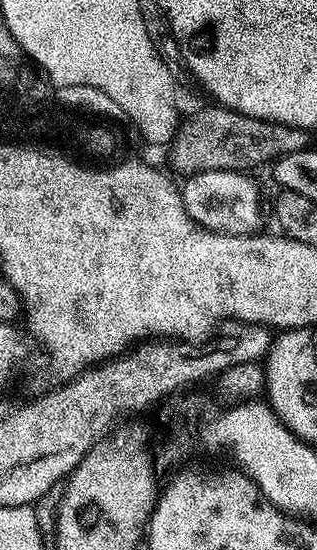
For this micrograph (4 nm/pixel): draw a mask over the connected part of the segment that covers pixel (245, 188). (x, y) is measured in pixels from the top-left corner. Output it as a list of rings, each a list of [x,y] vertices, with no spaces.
[[[193,174],[188,177],[189,180],[184,185],[180,185],[179,191],[181,193],[181,200],[185,203],[185,209],[187,214],[196,222],[196,224],[202,224],[207,230],[212,232],[222,232],[228,236],[248,236],[250,234],[256,233],[258,231],[257,223],[261,220],[261,204],[257,201],[257,188],[255,185],[249,181],[250,177],[245,174]]]

